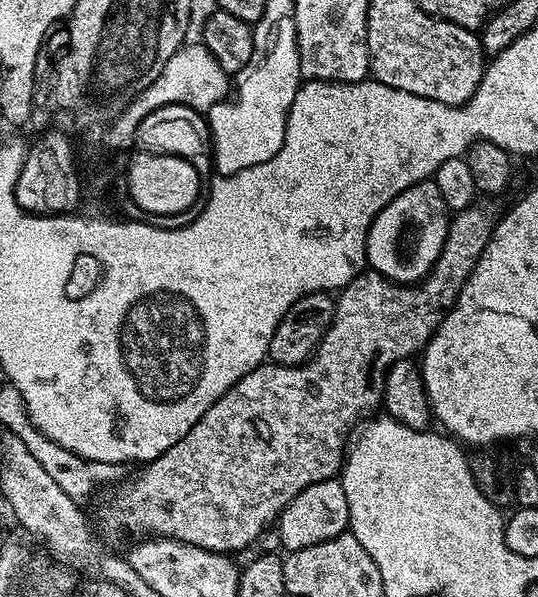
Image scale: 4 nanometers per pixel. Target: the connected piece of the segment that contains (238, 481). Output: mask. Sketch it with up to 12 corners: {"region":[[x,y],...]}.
{"region":[[491,240],[373,270],[319,349],[260,365],[99,507],[107,531],[243,551],[340,474]]}

